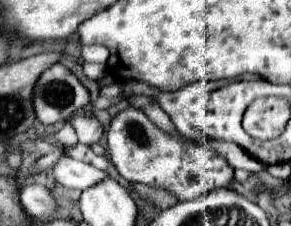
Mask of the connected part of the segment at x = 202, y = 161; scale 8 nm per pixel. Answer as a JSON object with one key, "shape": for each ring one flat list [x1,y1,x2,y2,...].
{"shape":[[127,107,111,119,107,131,107,157,123,179,167,189,179,201,193,200,211,189,227,187,233,179,233,167,223,155,213,151,209,145,185,141,161,131,135,107]]}

